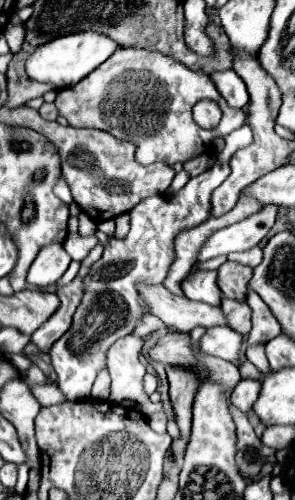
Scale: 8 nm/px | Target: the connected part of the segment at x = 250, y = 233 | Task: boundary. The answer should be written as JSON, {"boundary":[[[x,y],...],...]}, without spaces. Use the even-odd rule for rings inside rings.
{"boundary":[[[266,205],[260,213],[212,233],[204,241],[196,261],[202,263],[218,255],[228,255],[228,253],[246,251],[246,249],[256,247],[268,235],[270,227],[274,225],[276,213],[278,213],[276,205]]]}

